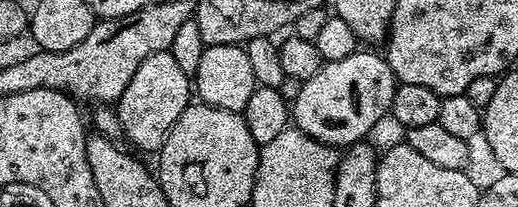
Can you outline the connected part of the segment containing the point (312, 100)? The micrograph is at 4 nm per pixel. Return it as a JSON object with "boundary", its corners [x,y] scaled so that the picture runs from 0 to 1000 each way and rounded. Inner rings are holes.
{"boundary":[[[691,237],[685,256],[678,256],[678,275],[662,275],[662,295],[639,295],[637,304],[622,300],[616,353],[608,353],[608,372],[587,386],[587,396],[583,396],[579,415],[575,415],[581,425],[575,430],[573,464],[564,464],[564,609],[571,618],[571,628],[583,633],[583,643],[587,643],[587,652],[591,652],[593,662],[600,662],[602,671],[606,671],[608,681],[616,681],[618,691],[627,691],[629,700],[645,720],[664,720],[678,705],[681,691],[699,686],[699,676],[703,676],[707,657],[710,657],[705,647],[708,647],[710,633],[716,628],[718,614],[734,585],[736,556],[749,560],[753,551],[751,512],[755,507],[755,488],[759,483],[763,430],[770,415],[764,372],[759,362],[759,338],[755,333],[749,280],[745,280],[741,261],[726,266],[726,256],[720,246],[726,242]]]}

